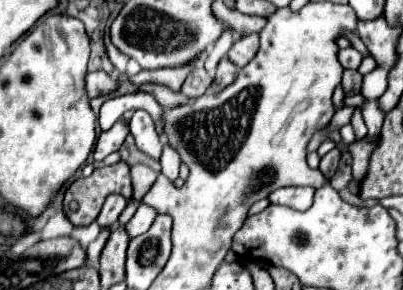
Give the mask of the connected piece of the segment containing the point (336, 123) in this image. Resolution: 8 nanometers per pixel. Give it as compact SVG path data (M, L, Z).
M345 106L341 110L337 110L329 124L331 130L339 130L342 126L350 123L351 116L355 107Z

